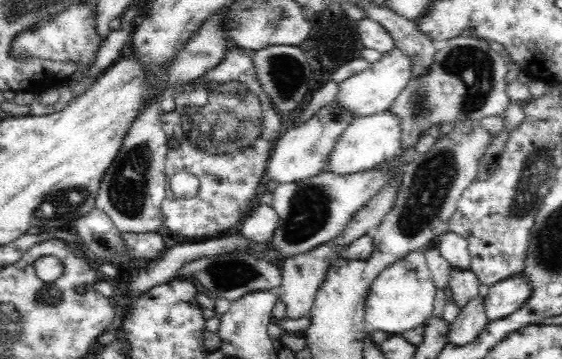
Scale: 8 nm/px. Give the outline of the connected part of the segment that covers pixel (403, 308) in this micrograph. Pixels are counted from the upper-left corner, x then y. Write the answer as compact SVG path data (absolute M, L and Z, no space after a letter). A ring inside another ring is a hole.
M424 251L407 254L393 266L381 271L370 286L364 308L367 331L379 330L391 335L401 335L402 332L424 325L431 317L435 289ZM408 265L414 266L415 270L412 272Z

